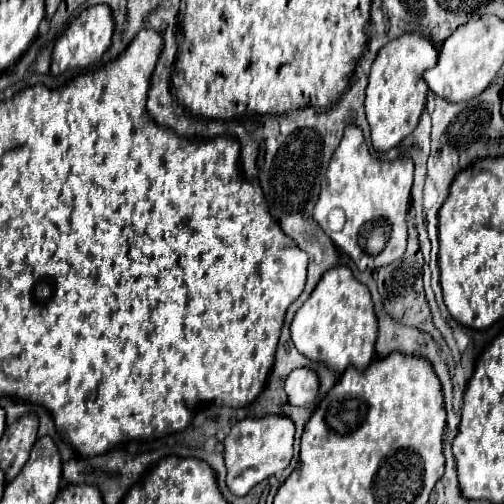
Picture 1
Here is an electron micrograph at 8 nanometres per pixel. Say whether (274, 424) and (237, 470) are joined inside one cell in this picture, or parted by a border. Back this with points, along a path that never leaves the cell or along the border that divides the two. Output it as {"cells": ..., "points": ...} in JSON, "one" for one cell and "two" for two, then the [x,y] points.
{"cells":"one","points":[[262,455],[241,466]]}

